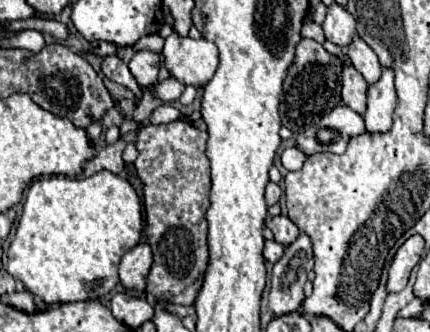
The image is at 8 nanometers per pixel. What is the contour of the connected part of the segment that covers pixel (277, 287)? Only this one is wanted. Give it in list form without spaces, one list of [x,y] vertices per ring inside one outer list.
[[[302,236],[286,248],[282,260],[274,264],[272,288],[268,308],[272,316],[284,316],[298,310],[298,304],[304,300],[304,282],[308,270],[314,266],[312,244],[308,236]]]

